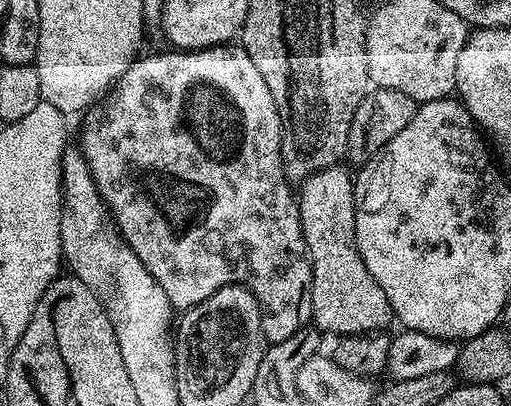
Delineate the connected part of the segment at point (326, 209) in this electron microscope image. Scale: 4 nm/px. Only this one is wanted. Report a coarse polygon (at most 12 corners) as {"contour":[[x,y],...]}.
{"contour":[[343,164],[297,190],[324,335],[393,322],[355,239],[355,178]]}

